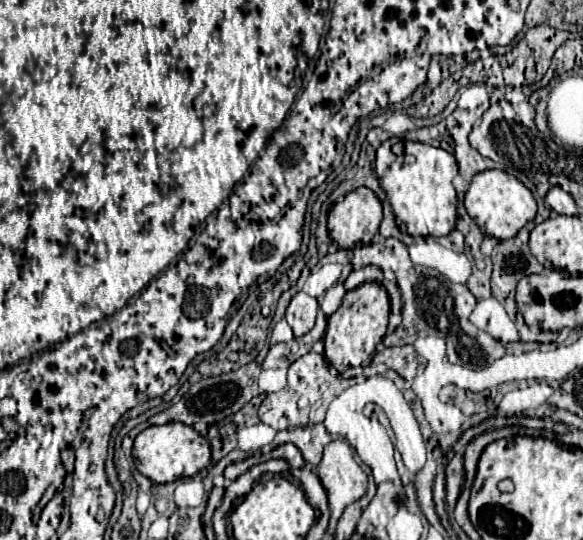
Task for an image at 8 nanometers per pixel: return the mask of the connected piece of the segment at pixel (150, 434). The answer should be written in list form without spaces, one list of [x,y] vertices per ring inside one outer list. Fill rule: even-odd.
[[[168,423],[160,427],[148,427],[134,441],[134,465],[154,483],[174,483],[180,477],[194,477],[202,469],[206,469],[212,461],[210,443],[198,435],[192,427],[180,423]]]

